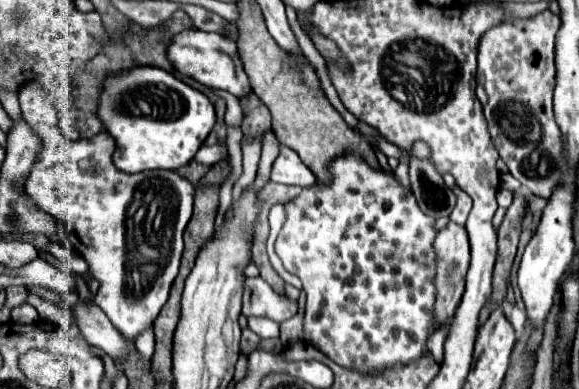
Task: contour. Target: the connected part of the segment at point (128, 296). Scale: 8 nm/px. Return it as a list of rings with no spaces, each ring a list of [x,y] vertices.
[[[30,82],[20,90],[20,108],[22,116],[30,120],[28,124],[32,124],[36,134],[42,138],[40,160],[28,178],[28,194],[40,208],[46,208],[46,212],[58,216],[66,224],[72,248],[88,262],[88,272],[100,282],[94,302],[106,312],[126,344],[134,346],[136,338],[144,330],[152,328],[178,274],[184,248],[182,234],[192,216],[194,186],[172,170],[148,170],[140,174],[126,174],[118,170],[112,162],[116,140],[108,136],[108,132],[100,132],[90,140],[68,140],[60,132],[58,110],[52,94],[42,90],[36,82]]]

